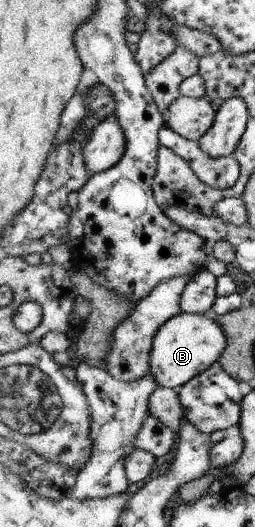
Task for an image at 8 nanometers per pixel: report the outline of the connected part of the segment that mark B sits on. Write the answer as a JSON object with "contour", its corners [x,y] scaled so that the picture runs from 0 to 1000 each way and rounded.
{"contour":[[[706,596],[675,603],[612,638],[592,706],[620,719],[624,732],[710,738],[812,700],[827,700],[871,677],[878,664],[890,664],[890,651],[886,630],[812,598]]]}

